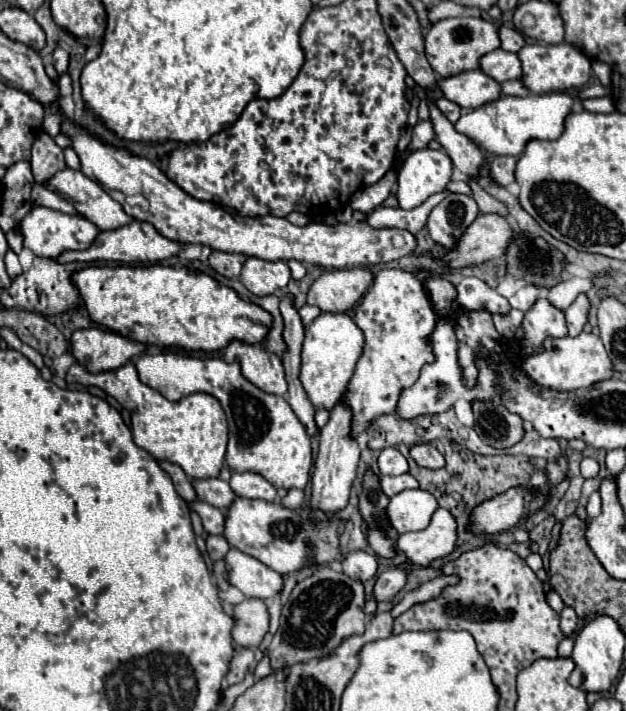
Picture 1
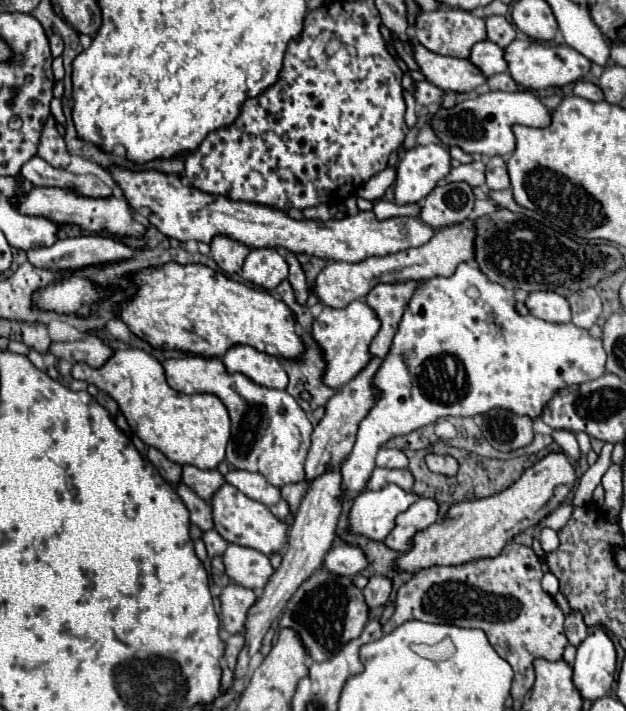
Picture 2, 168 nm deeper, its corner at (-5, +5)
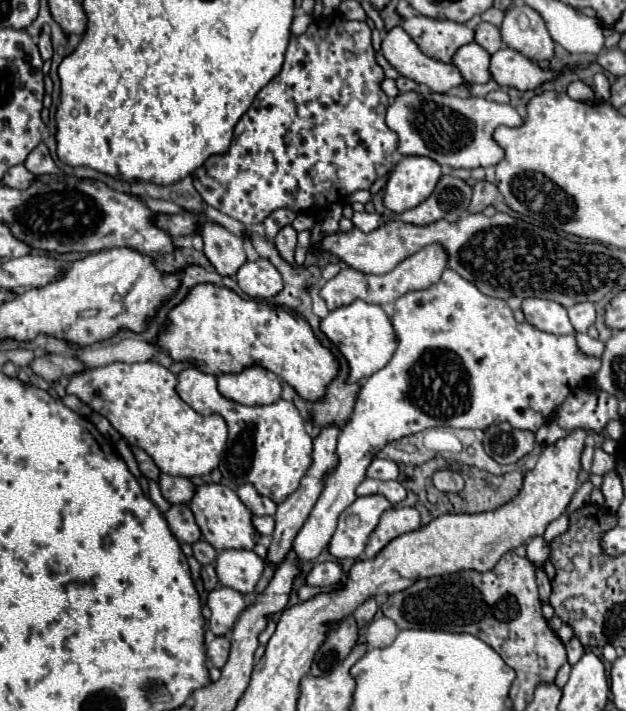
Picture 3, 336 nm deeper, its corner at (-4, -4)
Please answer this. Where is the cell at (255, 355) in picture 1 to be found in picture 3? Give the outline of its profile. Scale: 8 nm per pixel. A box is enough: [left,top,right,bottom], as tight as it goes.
[218,367,282,405]

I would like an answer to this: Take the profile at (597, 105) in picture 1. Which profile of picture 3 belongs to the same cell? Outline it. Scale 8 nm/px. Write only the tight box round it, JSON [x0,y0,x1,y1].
[566,81,594,101]

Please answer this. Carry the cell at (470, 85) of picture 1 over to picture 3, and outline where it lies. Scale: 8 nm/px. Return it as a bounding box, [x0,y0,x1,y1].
[380,25,464,93]

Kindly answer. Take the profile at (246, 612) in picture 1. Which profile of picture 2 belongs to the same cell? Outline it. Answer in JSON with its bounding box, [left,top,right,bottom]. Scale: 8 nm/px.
[219,584,257,634]

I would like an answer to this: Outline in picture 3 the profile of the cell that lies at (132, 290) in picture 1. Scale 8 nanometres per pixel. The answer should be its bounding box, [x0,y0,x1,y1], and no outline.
[158,283,340,399]

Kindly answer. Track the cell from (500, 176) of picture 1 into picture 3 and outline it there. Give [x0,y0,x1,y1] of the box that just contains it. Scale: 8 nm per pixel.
[468,181,498,213]

